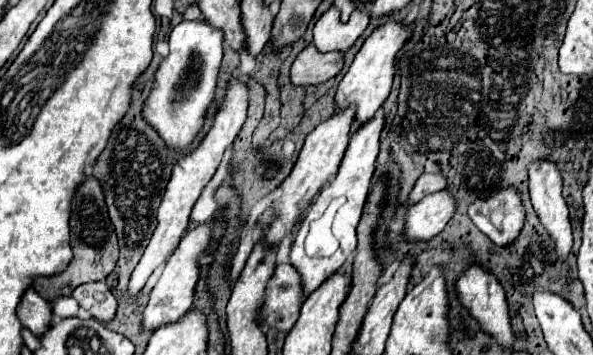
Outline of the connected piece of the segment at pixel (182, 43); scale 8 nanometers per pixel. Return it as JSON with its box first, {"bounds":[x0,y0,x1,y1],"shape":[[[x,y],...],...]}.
{"bounds":[144,19,224,151],"shape":[[[206,19],[180,21],[170,33],[170,53],[162,59],[154,73],[154,87],[144,101],[144,121],[158,131],[168,149],[184,151],[200,135],[206,113],[214,103],[218,71],[222,63],[224,33],[212,27]]]}

